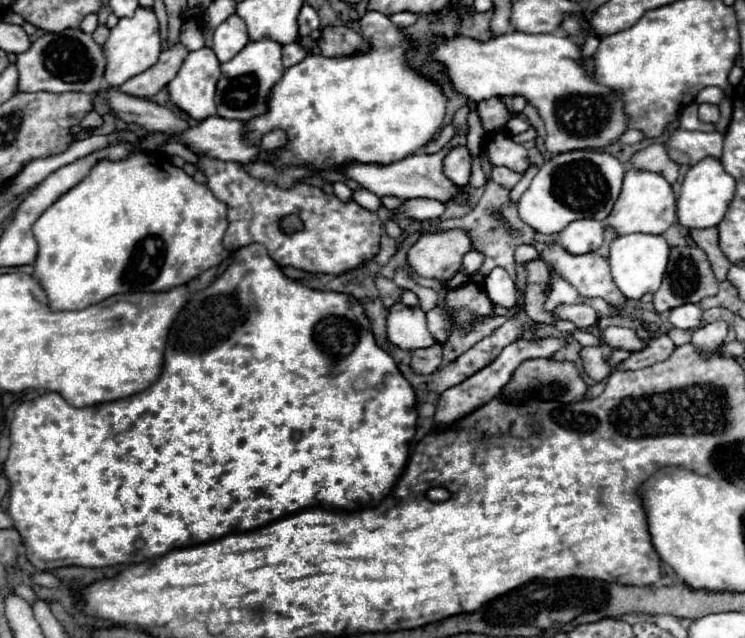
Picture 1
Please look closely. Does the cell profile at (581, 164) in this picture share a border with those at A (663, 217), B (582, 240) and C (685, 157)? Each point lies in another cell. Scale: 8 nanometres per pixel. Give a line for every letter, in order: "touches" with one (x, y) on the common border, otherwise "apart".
A: touches (618, 194)
B: touches (579, 219)
C: apart

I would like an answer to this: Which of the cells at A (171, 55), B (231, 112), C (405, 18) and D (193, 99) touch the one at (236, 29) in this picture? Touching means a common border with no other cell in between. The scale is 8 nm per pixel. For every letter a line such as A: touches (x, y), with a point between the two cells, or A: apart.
A: apart
B: touches (236, 54)
C: apart
D: touches (215, 54)

